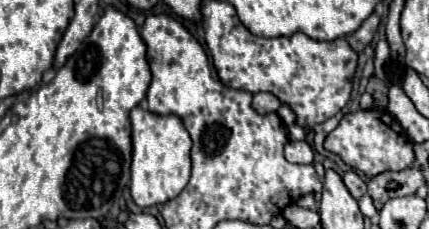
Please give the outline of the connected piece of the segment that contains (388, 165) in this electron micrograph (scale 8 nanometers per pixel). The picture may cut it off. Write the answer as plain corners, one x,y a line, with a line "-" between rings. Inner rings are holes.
359,109
357,113
347,113
339,127
325,139
325,149
337,153
355,171
369,177
381,171
399,171
413,165
413,141
407,137
403,127
387,111
381,109

